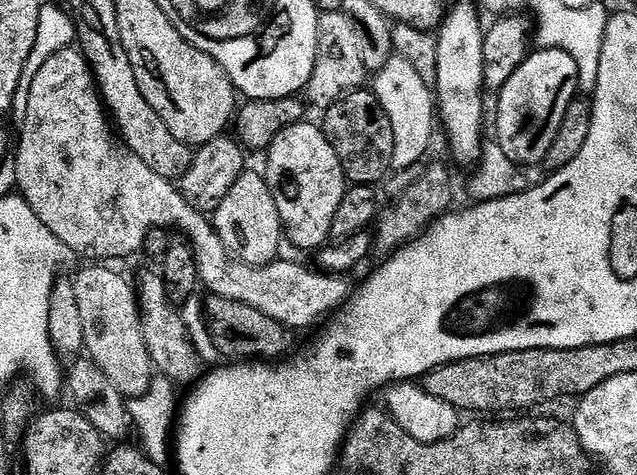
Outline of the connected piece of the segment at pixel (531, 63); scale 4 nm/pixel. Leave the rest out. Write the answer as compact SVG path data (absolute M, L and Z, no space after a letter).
M540 48L530 53L498 94L501 98L500 118L504 121L498 127L499 133L511 139L511 143L515 145L514 155L523 163L540 164L545 161L551 146L558 139L559 130L567 118L569 107L574 102L572 97L576 94L576 86L572 83L572 77L576 74L576 62L566 51L552 49L556 48Z

